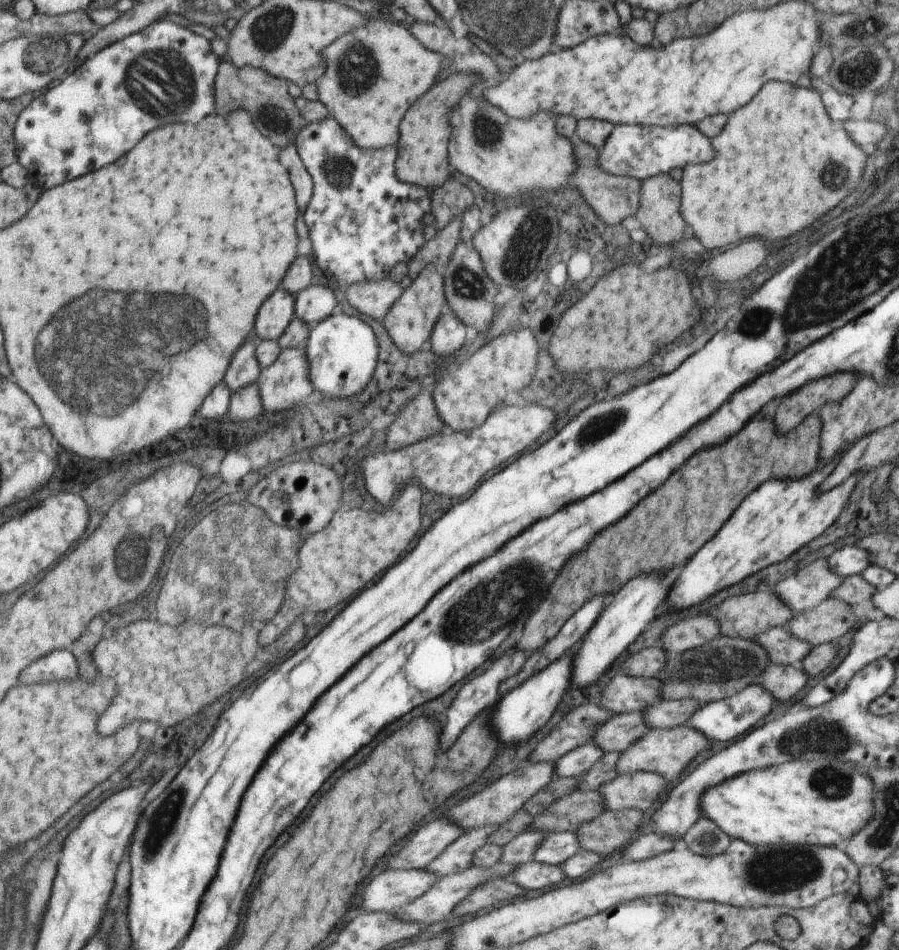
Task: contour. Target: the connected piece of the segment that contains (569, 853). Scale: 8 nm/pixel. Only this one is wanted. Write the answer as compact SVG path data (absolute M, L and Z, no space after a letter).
M572 831L550 833L542 841L535 854L539 863L561 865L582 850L579 838Z

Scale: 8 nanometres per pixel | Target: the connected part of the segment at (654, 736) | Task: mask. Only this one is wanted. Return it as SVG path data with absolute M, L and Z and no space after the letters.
M690 724L680 725L669 729L652 729L640 740L636 741L622 752L617 761L619 774L633 772L655 772L662 775L669 783L677 782L678 776L684 768L706 748L710 748L712 741Z

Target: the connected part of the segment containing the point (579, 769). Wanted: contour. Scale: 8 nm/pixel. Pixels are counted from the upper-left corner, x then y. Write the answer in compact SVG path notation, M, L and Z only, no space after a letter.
M590 740L556 761L555 776L578 778L590 770L603 757L603 754L603 750Z

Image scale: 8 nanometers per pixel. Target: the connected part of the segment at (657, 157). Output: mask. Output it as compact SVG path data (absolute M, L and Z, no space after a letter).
M616 126L604 146L597 151L598 164L613 175L634 177L645 181L650 177L666 174L674 168L710 162L714 158L714 148L710 140L700 134L694 126Z

